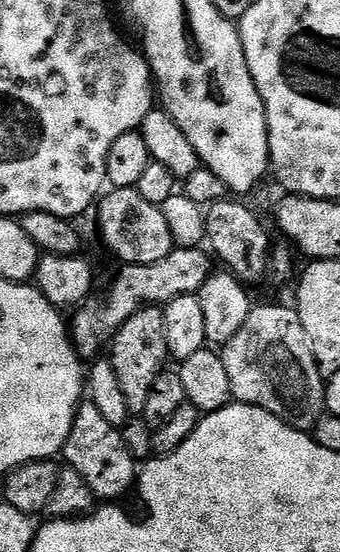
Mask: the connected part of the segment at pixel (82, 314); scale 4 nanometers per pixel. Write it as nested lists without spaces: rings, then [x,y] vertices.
[[[173,248],[170,256],[166,256],[162,260],[158,260],[158,264],[131,264],[121,265],[120,271],[116,274],[116,279],[112,282],[112,287],[105,292],[104,298],[93,297],[91,300],[83,303],[75,311],[76,314],[70,318],[70,337],[72,345],[76,348],[76,353],[81,359],[92,360],[101,352],[100,349],[107,347],[112,341],[112,337],[118,332],[118,328],[122,328],[122,324],[126,322],[134,314],[136,310],[149,304],[166,304],[170,300],[174,300],[183,294],[196,294],[202,288],[202,284],[206,284],[209,274],[213,273],[213,259],[207,253],[203,254],[203,249],[179,249]]]

